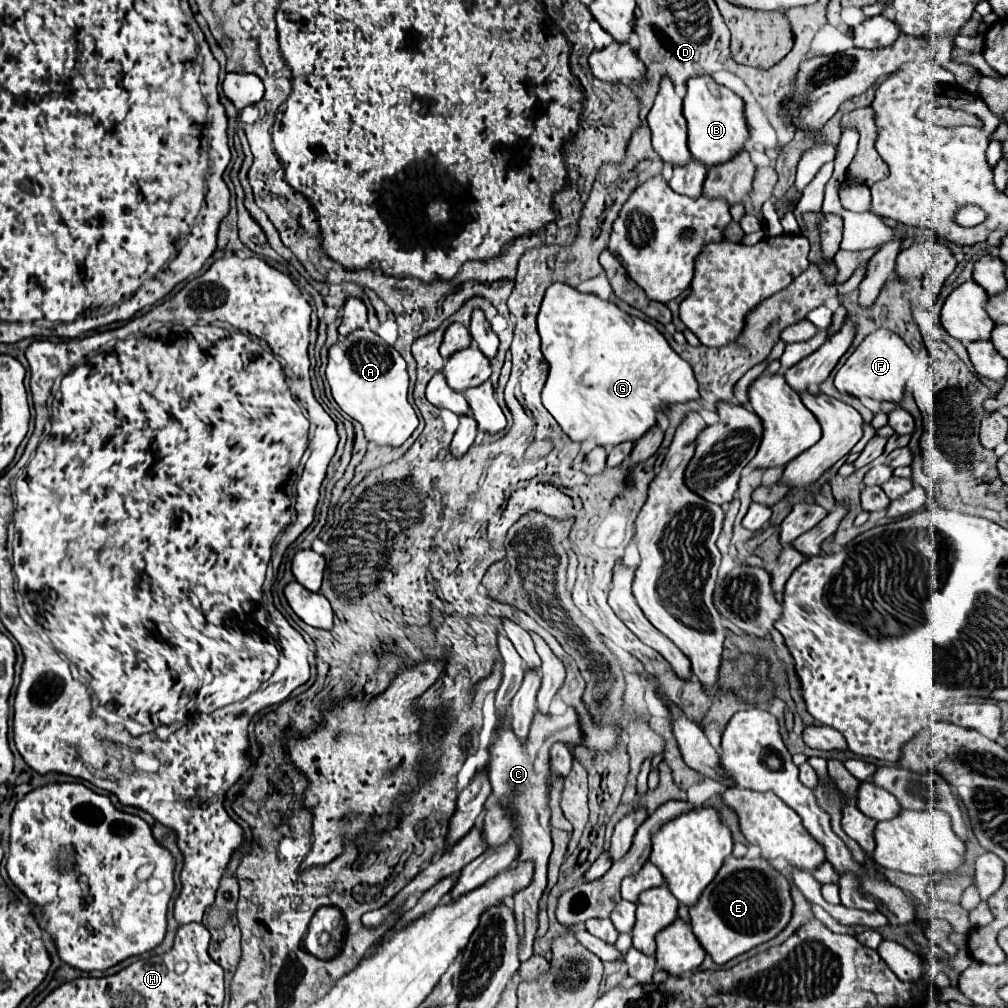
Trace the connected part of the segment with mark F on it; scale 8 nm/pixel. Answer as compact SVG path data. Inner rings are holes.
M878 329L870 333L866 341L862 341L862 345L848 357L844 367L840 367L834 385L840 393L848 393L852 397L870 397L878 401L900 403L906 379L910 377L912 363L914 363L914 353L910 351L910 347L896 333Z

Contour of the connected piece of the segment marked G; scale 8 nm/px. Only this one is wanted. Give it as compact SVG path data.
M552 283L546 289L538 313L538 333L542 339L542 353L548 361L542 405L572 441L580 443L592 439L602 447L636 441L656 425L654 409L698 399L698 383L692 375L692 367L668 345L664 335L652 323L632 317L618 305L602 301L596 295L580 293L566 283Z

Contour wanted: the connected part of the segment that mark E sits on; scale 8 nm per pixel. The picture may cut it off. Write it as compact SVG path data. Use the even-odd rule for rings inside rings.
M730 855L712 883L702 891L698 903L690 907L690 925L706 953L718 965L724 965L752 947L774 939L790 923L792 907L788 879L764 857L748 859Z

